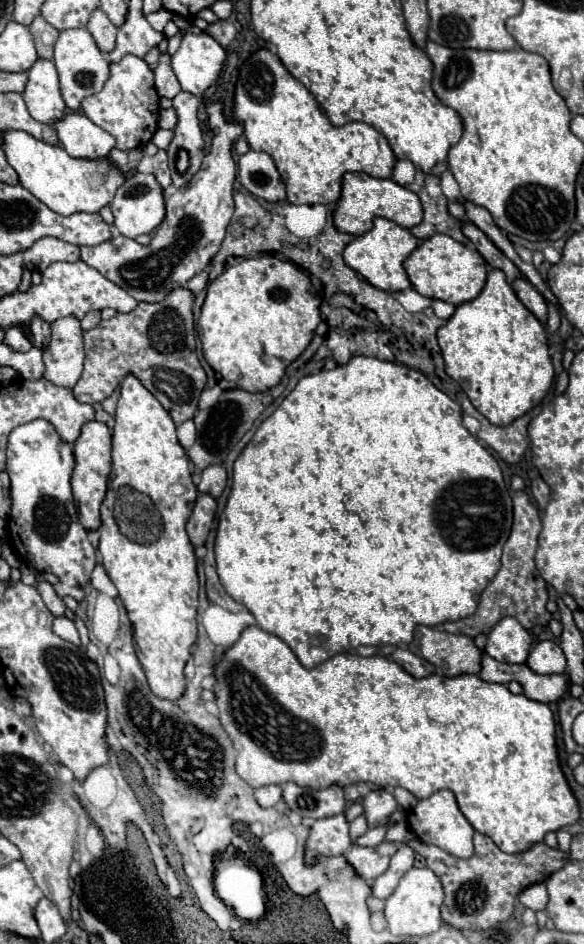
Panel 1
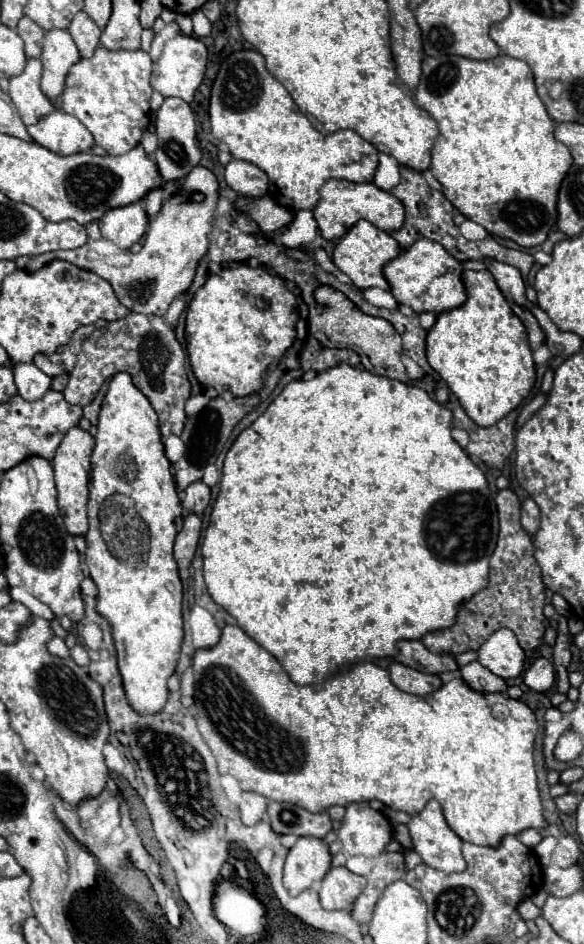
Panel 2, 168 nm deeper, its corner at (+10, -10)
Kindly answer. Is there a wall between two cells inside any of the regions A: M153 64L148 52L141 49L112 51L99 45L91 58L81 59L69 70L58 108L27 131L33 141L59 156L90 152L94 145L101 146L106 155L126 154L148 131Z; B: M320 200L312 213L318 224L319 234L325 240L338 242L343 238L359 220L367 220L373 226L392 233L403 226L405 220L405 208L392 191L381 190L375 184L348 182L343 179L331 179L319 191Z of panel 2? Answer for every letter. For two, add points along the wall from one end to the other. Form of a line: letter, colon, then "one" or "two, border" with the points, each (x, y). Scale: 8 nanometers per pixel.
A: two, border (58, 107), (74, 115), (83, 124), (92, 136), (94, 144)
B: one

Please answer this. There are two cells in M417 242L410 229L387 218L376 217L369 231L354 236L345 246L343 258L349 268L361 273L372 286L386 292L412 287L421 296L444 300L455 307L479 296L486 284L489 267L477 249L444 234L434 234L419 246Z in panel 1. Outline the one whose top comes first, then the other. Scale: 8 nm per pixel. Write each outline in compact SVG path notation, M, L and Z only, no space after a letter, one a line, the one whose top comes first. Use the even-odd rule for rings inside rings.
M376 217L369 231L354 236L352 242L345 246L343 258L349 268L361 273L372 286L386 292L402 291L412 287L407 272L403 269L403 261L418 246L417 242L415 236L411 235L410 229L403 228L387 218Z
M434 234L423 240L403 261L403 269L407 272L413 290L417 290L421 296L444 300L457 307L479 296L486 284L489 267L471 244L459 243L444 234Z

